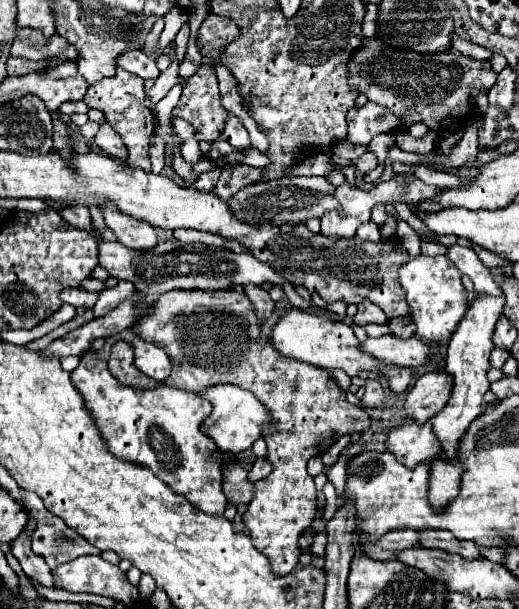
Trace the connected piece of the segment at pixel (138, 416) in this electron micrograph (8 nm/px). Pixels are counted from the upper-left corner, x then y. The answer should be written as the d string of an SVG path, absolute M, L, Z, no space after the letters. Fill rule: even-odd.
M108 338L100 350L82 354L78 368L72 372L72 382L84 396L108 450L122 458L150 468L158 478L172 486L174 492L204 510L206 514L220 516L228 504L222 492L222 460L224 454L202 434L200 424L212 412L212 404L196 392L158 386L154 390L136 390L120 386L108 372Z

